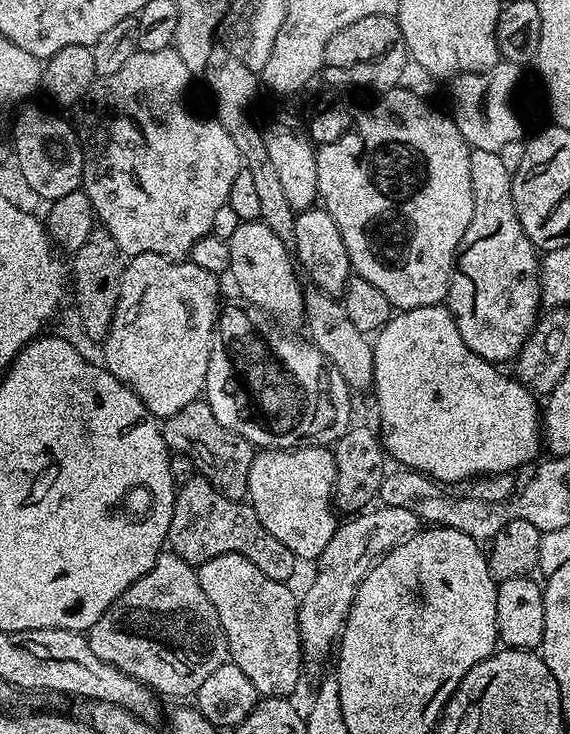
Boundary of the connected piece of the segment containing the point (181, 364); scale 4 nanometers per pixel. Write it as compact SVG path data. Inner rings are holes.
M138 254L125 263L120 279L118 306L114 310L108 337L102 341L103 367L118 378L144 404L152 418L178 414L182 406L201 399L206 382L206 366L210 366L212 338L216 335L216 317L220 315L220 280L210 270L192 263L191 259L172 260L162 254Z

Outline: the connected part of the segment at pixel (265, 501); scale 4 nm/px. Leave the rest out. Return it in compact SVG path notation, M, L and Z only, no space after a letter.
M305 446L281 450L269 448L260 450L253 455L248 475L247 503L251 504L254 514L258 514L258 522L286 546L286 550L294 553L297 561L315 562L320 559L322 550L334 538L338 527L338 513L334 507L336 490L336 458L327 447Z

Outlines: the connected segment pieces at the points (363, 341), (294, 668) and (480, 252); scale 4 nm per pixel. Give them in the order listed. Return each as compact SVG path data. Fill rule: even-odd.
M308 290L304 294L303 321L308 328L311 343L326 357L331 367L349 384L349 387L368 391L373 387L373 350L367 335L360 332L347 318L343 303L319 290Z
M218 554L218 558L210 558L210 562L199 565L196 573L198 582L202 582L202 590L206 590L206 598L210 598L210 602L214 602L214 610L218 610L218 622L222 622L222 630L226 634L231 663L236 664L250 682L254 682L261 697L291 697L291 692L300 684L302 665L297 593L292 593L283 580L266 578L266 574L262 574L250 558L242 558L242 554Z
M472 149L470 154L470 190L474 194L474 218L462 234L460 251L456 253L456 263L452 269L452 281L448 287L446 307L452 313L462 334L462 342L474 350L484 360L503 365L503 360L515 361L528 340L536 321L542 312L540 298L540 261L538 249L526 238L522 222L518 222L518 210L514 206L512 189L513 169L503 160L499 152Z

